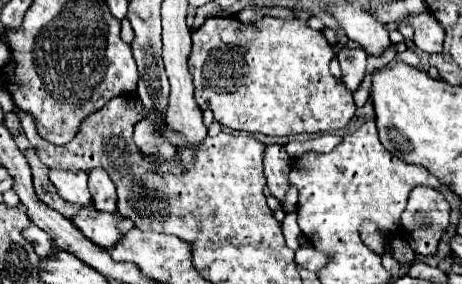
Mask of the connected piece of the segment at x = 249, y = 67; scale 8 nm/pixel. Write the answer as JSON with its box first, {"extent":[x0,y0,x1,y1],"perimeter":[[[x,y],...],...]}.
{"extent":[190,16,356,136],"perimeter":[[[234,16],[208,18],[192,34],[190,72],[194,78],[194,98],[202,110],[212,110],[214,120],[242,132],[262,132],[270,136],[290,136],[300,132],[326,132],[340,130],[356,112],[352,94],[344,84],[332,76],[330,60],[334,58],[334,46],[322,32],[306,26],[304,20],[284,22],[272,16],[264,16],[260,22],[246,26]]]}

